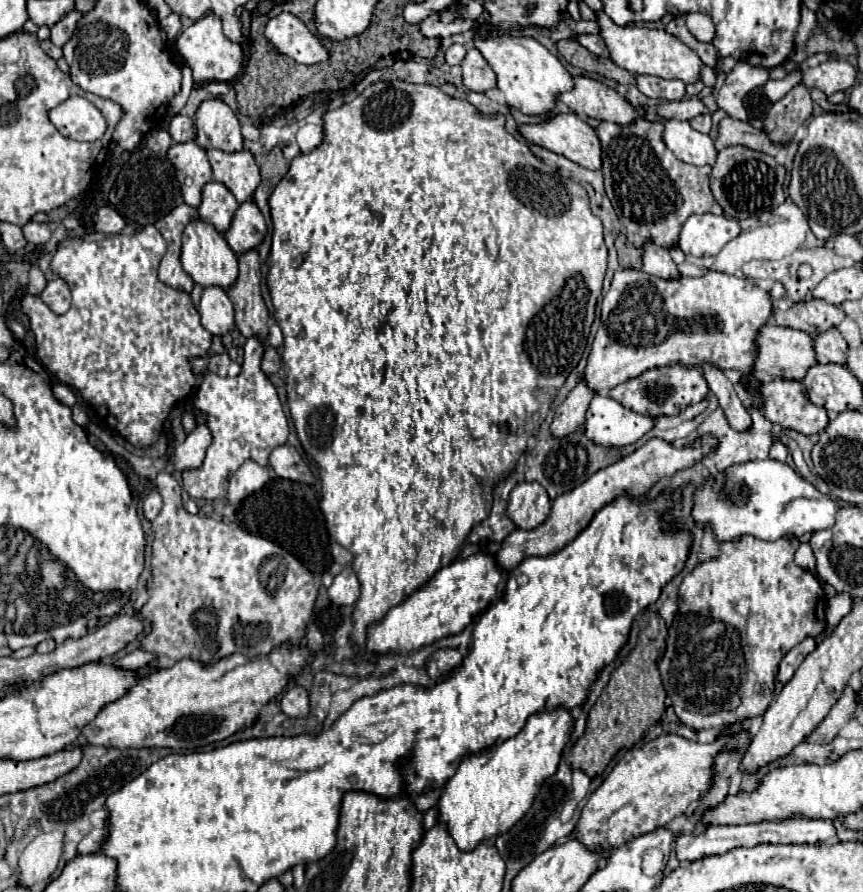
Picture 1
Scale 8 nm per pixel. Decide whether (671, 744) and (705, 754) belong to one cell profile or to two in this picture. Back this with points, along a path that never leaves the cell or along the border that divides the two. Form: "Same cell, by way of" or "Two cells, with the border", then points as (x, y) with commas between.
Same cell, by way of (688, 750)

